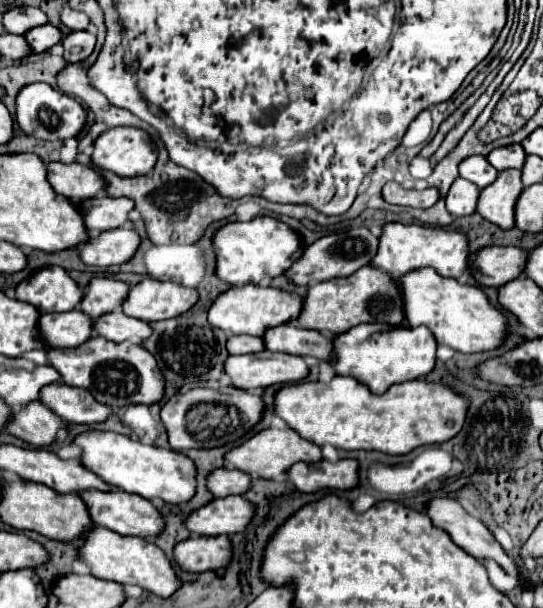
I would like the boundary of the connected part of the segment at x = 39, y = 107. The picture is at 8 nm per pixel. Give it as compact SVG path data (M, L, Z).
M26 84L16 98L16 122L26 136L38 140L74 138L86 124L86 112L74 98L50 88L48 84Z

